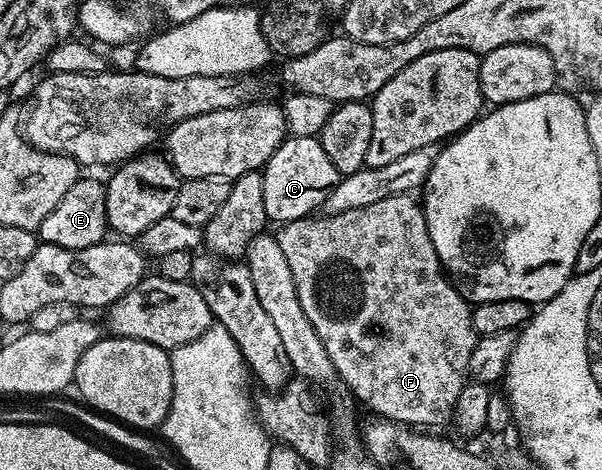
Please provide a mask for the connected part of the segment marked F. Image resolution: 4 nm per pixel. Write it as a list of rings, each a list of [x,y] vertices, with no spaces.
[[[414,194],[388,196],[388,200],[380,200],[376,204],[368,204],[368,208],[352,208],[352,212],[311,216],[292,220],[277,231],[276,237],[280,249],[288,259],[288,268],[292,268],[292,280],[296,280],[296,296],[300,296],[300,305],[308,315],[312,328],[316,328],[316,336],[324,340],[324,348],[328,348],[328,356],[332,356],[332,364],[336,372],[344,380],[351,395],[362,405],[366,404],[374,410],[377,417],[385,421],[398,422],[412,428],[438,428],[444,422],[449,423],[453,417],[456,400],[459,399],[462,386],[468,382],[470,357],[480,335],[474,330],[471,303],[458,291],[457,286],[442,269],[442,262],[436,256],[436,248],[432,244],[432,236],[428,236],[428,224],[424,220],[421,201]]]

